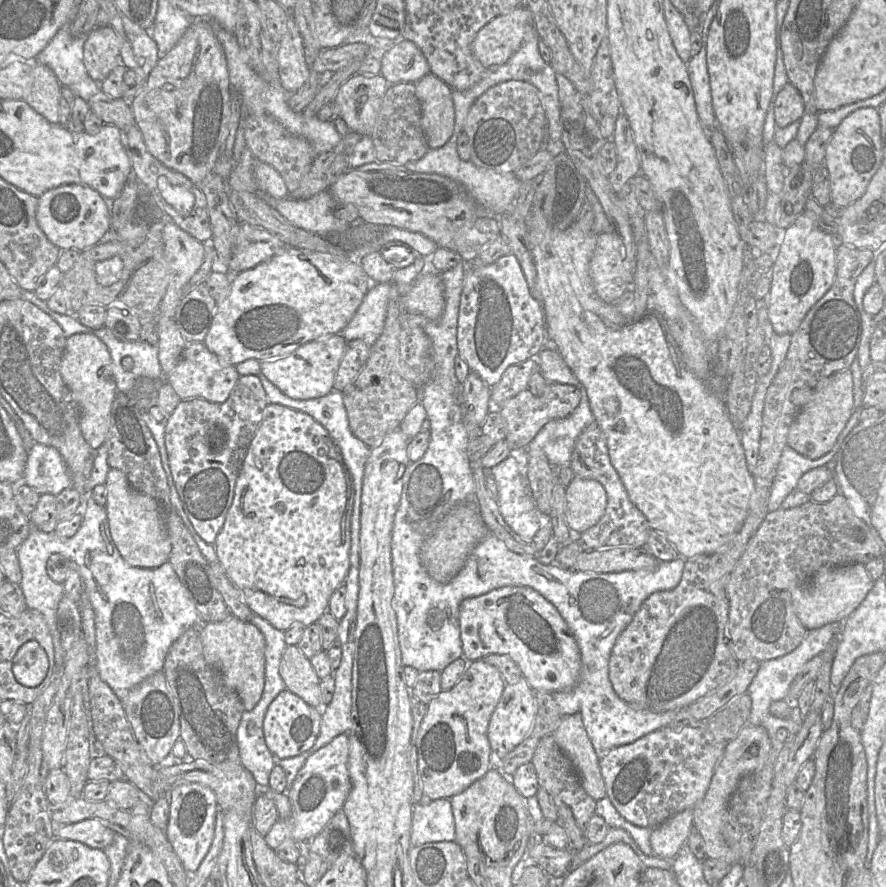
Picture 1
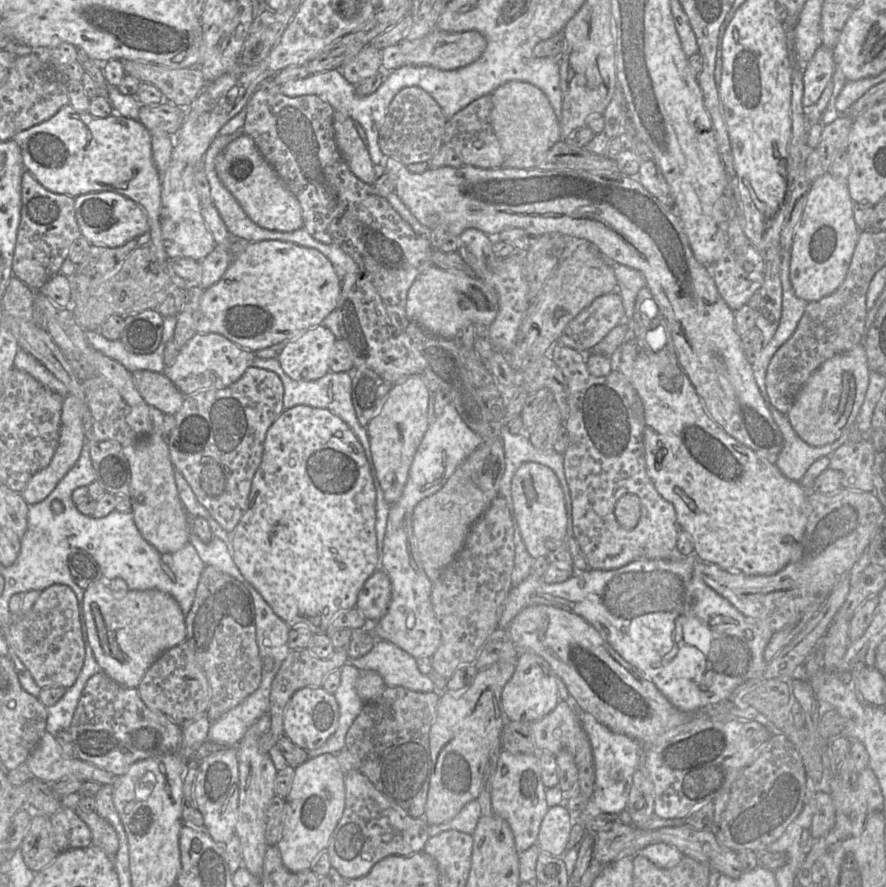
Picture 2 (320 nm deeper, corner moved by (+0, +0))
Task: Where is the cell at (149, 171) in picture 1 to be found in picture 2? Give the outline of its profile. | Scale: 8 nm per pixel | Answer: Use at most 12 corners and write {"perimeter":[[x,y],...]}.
{"perimeter":[[230,235],[197,333],[257,352],[322,324],[342,280],[317,249]]}

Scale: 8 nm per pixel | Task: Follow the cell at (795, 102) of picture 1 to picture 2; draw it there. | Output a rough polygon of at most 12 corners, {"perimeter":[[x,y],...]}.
{"perimeter":[[821,44],[804,70],[802,103],[819,100],[832,80],[833,49]]}

